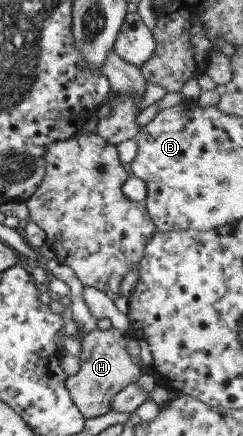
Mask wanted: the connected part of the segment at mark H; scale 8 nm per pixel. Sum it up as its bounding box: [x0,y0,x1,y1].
[65,327,142,419]

